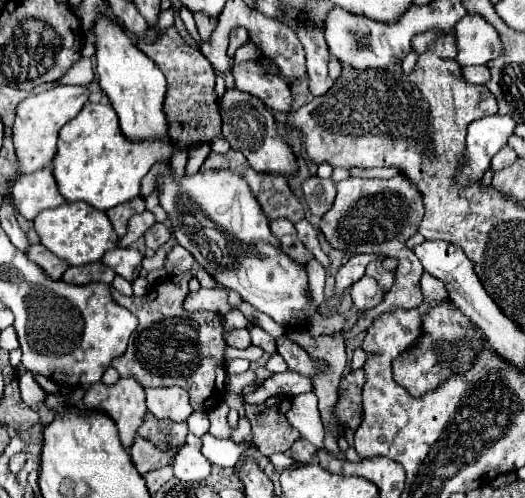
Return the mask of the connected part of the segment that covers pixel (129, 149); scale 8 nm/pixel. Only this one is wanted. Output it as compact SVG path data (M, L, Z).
M86 104L76 118L62 130L52 160L52 174L58 192L66 202L88 202L96 210L110 210L118 204L134 200L140 192L140 180L152 164L166 162L172 156L172 146L160 140L130 142L122 136L118 116L110 104Z

